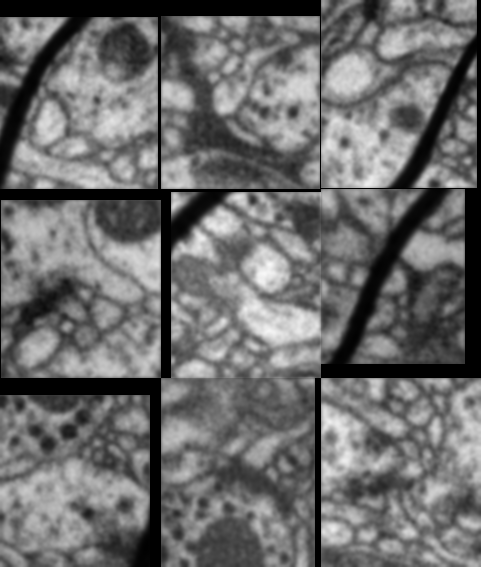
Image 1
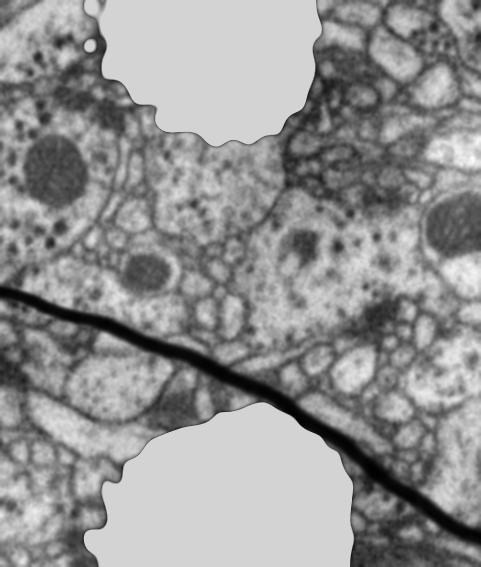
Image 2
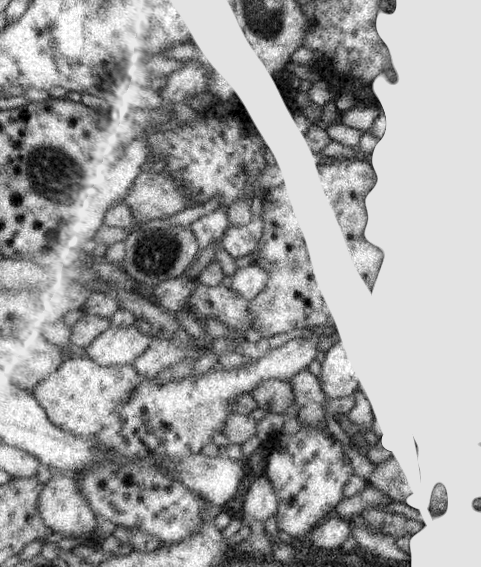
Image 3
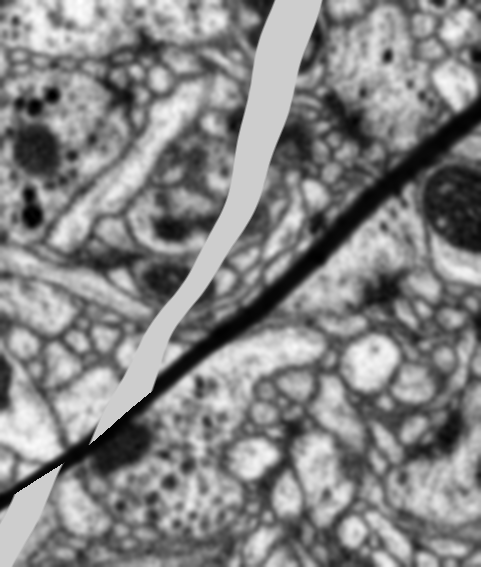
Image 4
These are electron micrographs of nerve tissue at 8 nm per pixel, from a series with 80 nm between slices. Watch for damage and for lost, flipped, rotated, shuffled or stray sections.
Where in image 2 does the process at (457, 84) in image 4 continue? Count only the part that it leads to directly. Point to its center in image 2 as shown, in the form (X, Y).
(403, 63)

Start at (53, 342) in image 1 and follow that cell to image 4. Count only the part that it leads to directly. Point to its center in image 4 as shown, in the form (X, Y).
(372, 360)

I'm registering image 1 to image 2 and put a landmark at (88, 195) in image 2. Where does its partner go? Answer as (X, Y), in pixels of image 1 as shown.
(94, 399)

